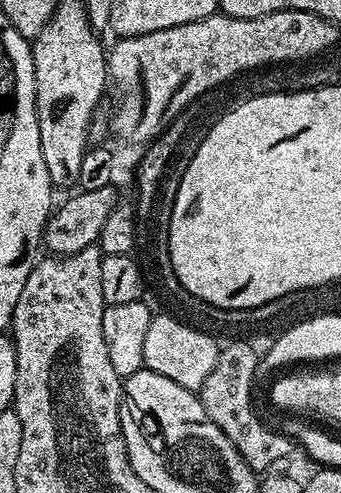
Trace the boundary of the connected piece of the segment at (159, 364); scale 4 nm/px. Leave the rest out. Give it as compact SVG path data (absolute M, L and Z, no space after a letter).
M152 315L149 322L149 331L145 333L145 358L143 367L153 370L157 374L165 374L165 378L173 378L177 386L185 386L192 390L198 390L203 387L205 378L213 374L213 366L217 366L221 344L216 337L209 332L202 332L200 328L192 328L190 323L178 320L175 316Z

